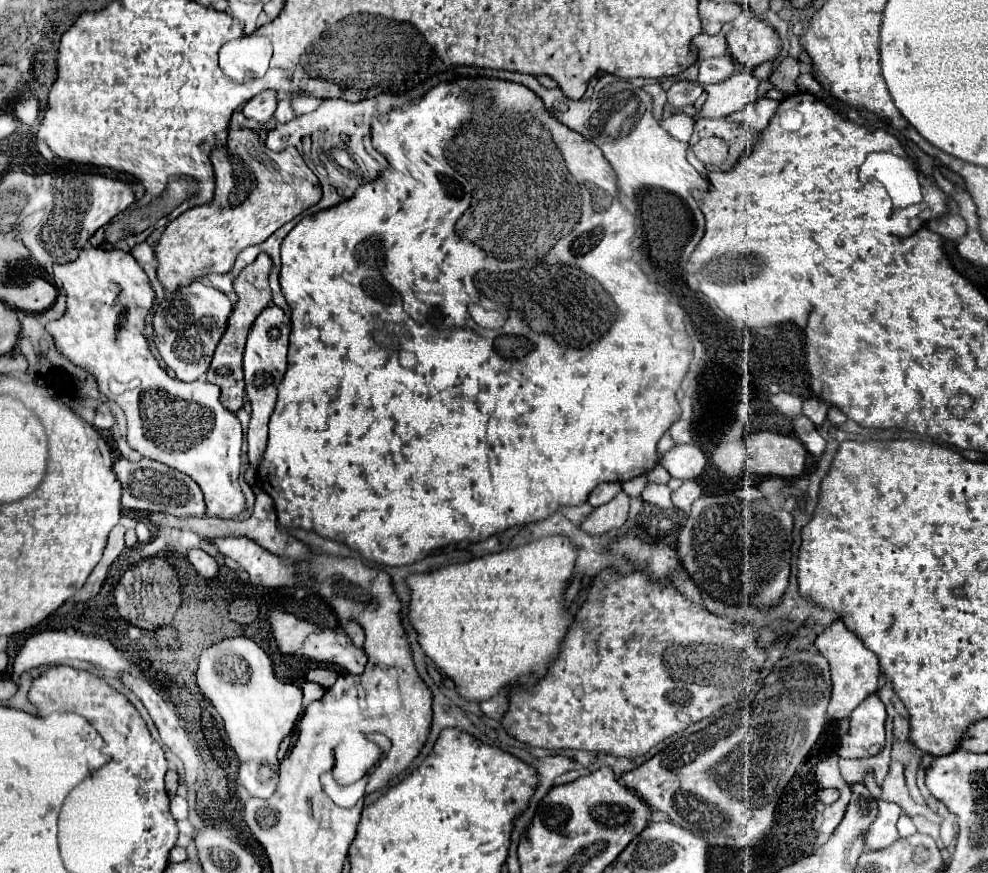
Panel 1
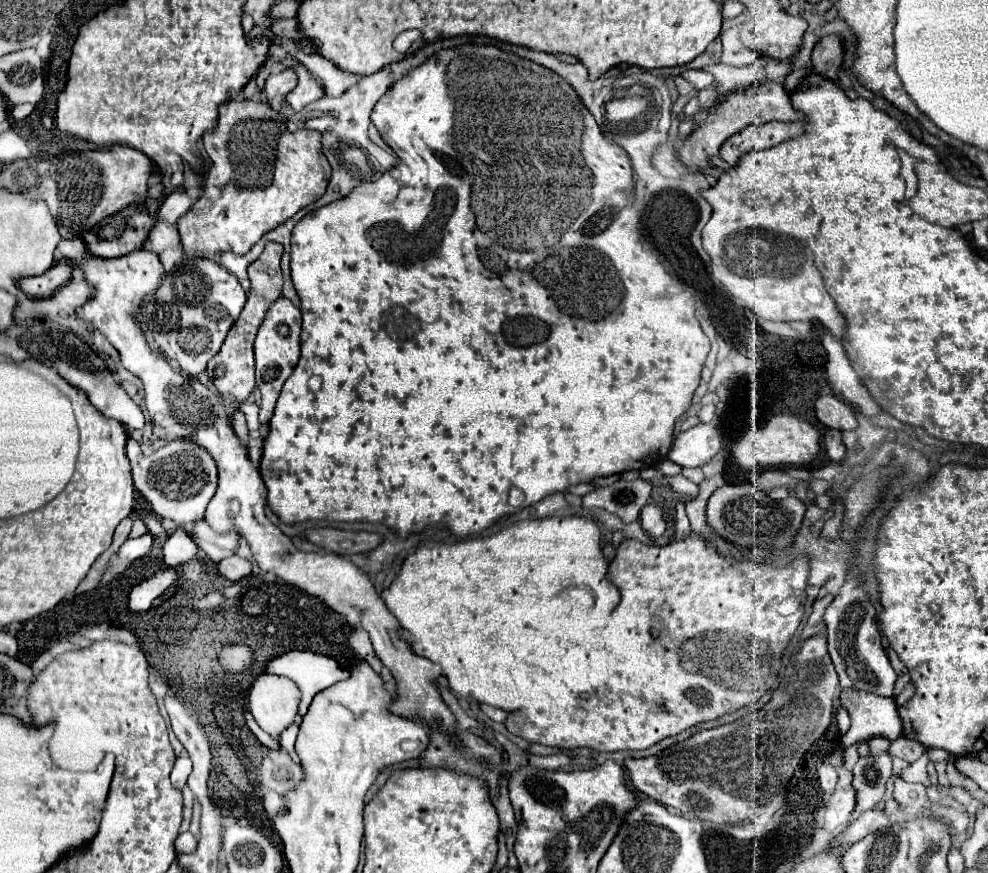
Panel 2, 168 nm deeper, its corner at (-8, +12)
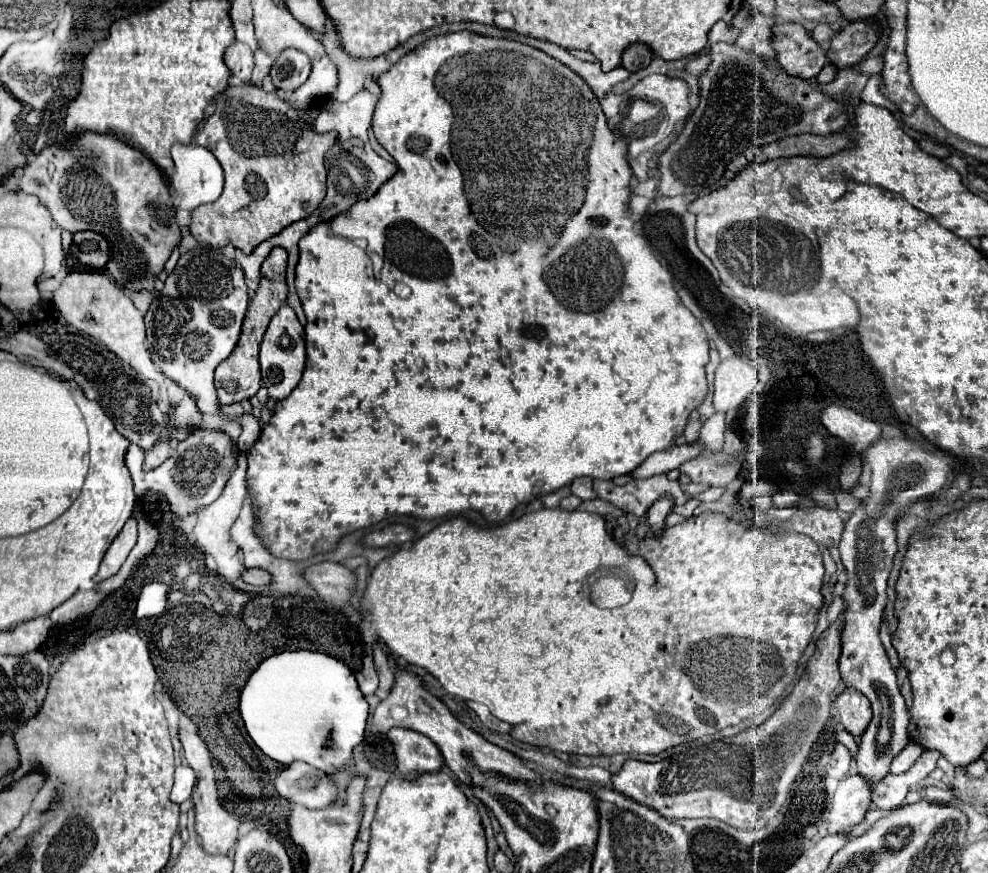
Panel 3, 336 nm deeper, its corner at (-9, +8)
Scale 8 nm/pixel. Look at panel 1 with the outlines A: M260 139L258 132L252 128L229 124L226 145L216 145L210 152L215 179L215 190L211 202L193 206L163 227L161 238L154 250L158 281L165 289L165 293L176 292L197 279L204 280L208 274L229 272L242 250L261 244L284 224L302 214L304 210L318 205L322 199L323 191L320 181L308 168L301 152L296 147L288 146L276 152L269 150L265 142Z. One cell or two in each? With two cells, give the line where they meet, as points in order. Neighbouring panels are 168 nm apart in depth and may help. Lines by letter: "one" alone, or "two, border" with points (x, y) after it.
A: one

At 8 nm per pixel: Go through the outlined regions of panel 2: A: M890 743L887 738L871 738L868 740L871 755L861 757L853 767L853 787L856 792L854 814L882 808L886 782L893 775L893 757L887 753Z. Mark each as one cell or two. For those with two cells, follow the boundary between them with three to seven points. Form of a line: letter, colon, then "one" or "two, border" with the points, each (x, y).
A: one

